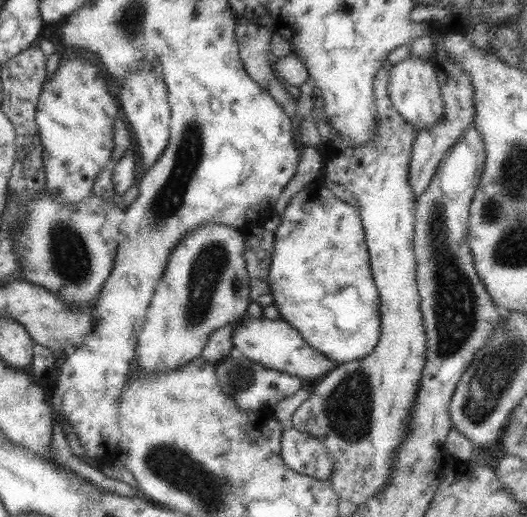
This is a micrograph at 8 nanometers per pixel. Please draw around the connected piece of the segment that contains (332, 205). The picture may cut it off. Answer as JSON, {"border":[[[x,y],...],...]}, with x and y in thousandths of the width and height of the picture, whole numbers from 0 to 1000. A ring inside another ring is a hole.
{"border":[[[590,350],[584,356],[546,389],[531,416],[533,431],[518,451],[520,480],[507,530],[520,578],[516,590],[529,602],[529,615],[560,634],[594,675],[643,704],[662,702],[696,691],[719,663],[721,569],[706,534],[681,410],[658,391],[639,385],[617,362],[598,362]],[[655,555],[677,555],[681,578],[666,578],[674,598],[662,598],[677,621],[666,625],[693,625],[696,617],[696,644],[651,644],[651,636],[636,625],[639,613],[613,590],[613,574],[639,571]],[[681,586],[689,598],[677,598]]]}

